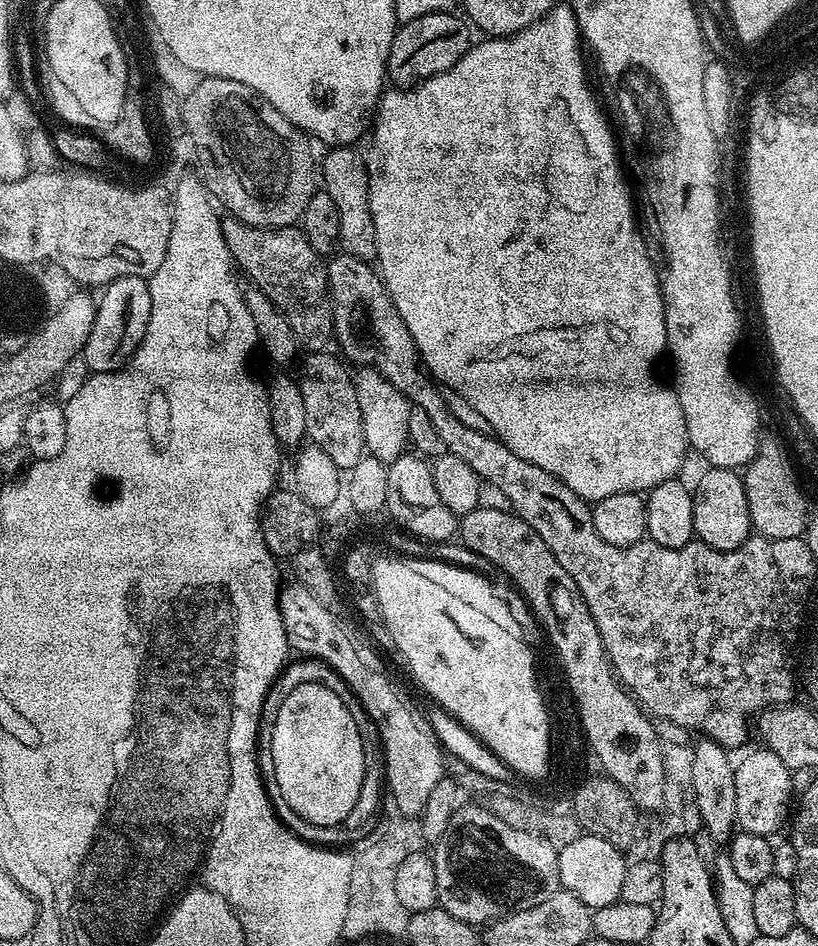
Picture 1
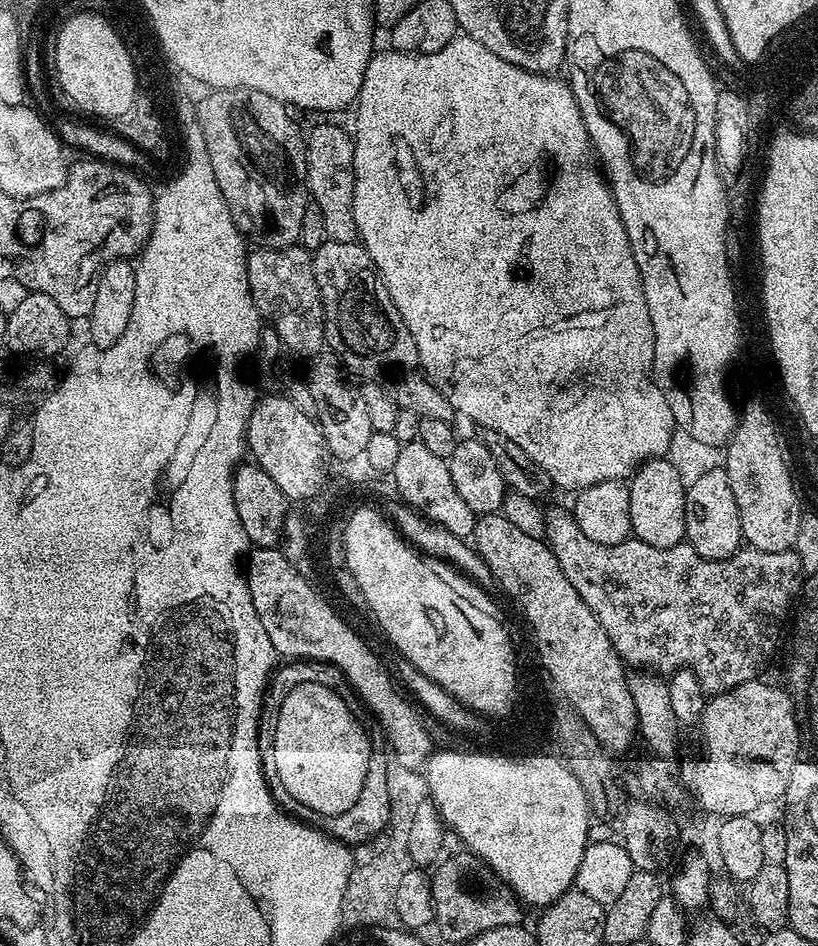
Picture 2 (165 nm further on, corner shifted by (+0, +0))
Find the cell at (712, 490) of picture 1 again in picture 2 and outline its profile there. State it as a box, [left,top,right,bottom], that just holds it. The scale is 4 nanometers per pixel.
[684,466,742,560]

